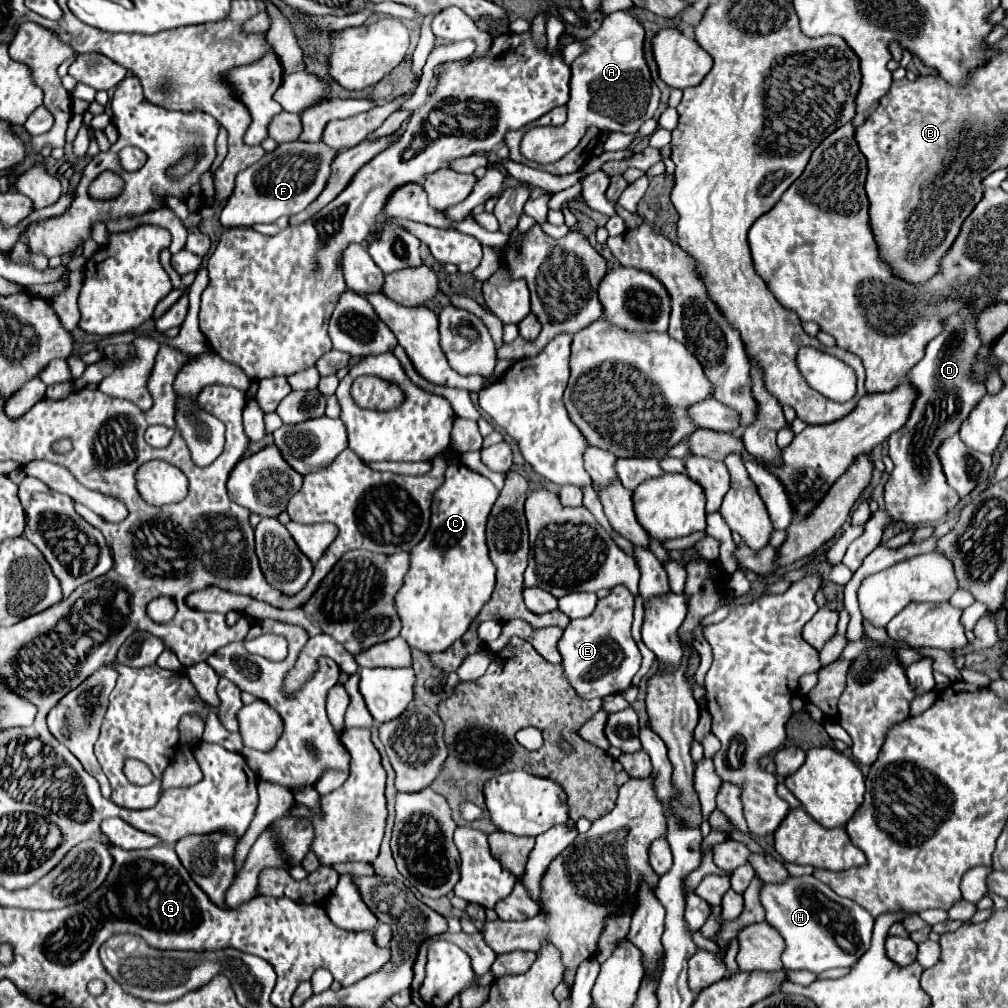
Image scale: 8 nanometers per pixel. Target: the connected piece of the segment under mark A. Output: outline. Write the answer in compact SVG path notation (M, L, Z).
M628 11L610 13L586 43L588 51L572 63L568 121L562 127L534 127L524 135L522 155L530 161L554 163L562 159L578 145L588 127L634 135L660 105L660 89L652 83L644 59L644 27Z

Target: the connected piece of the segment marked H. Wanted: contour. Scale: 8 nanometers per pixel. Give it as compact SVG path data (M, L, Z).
M814 875L790 877L784 883L766 883L760 893L766 921L784 937L786 951L782 963L790 971L806 969L822 973L834 967L852 967L870 947L874 917L840 895Z

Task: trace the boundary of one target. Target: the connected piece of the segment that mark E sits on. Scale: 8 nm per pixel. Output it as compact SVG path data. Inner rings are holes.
M616 585L608 597L600 599L594 613L584 619L574 619L564 629L564 635L558 643L564 673L570 685L584 699L606 697L620 693L632 685L632 677L640 669L640 651L632 639L632 611L634 597L624 585Z

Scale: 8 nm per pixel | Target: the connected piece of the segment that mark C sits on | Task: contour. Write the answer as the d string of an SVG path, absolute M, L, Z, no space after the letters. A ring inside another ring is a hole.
M452 459L442 487L434 493L432 519L426 537L410 551L412 565L396 595L402 637L424 653L438 653L460 639L480 609L488 603L496 569L486 547L486 517L498 499L498 489L486 477Z

